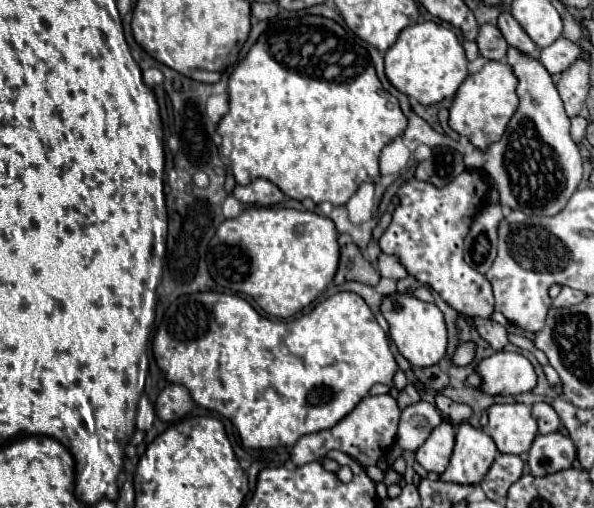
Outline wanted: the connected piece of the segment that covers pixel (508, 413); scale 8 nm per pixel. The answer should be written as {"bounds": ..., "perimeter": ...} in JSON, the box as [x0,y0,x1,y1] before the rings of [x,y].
{"bounds":[485,403,537,455],"perimeter":[[[495,403],[489,407],[485,431],[501,453],[521,455],[523,451],[529,451],[537,437],[537,423],[531,417],[531,407],[525,403]]]}

